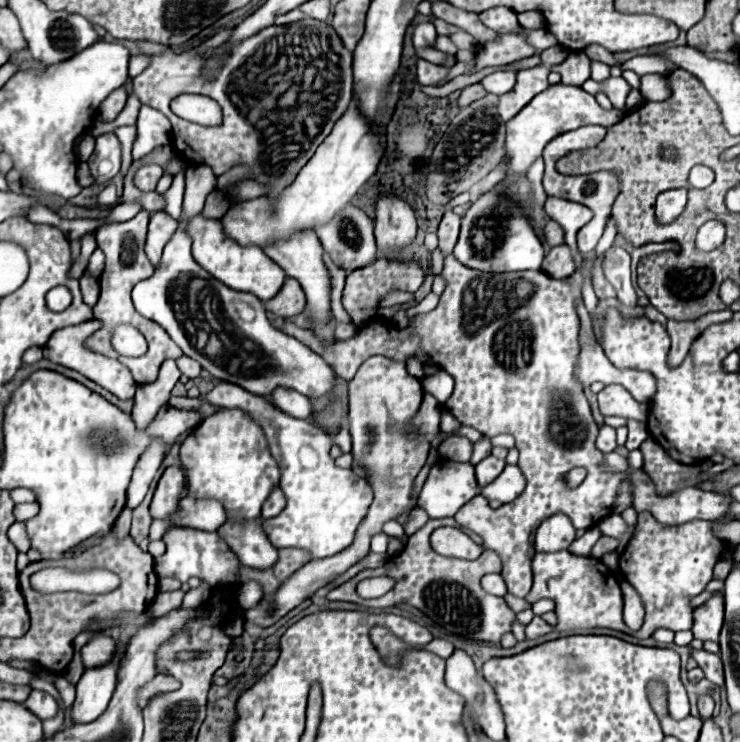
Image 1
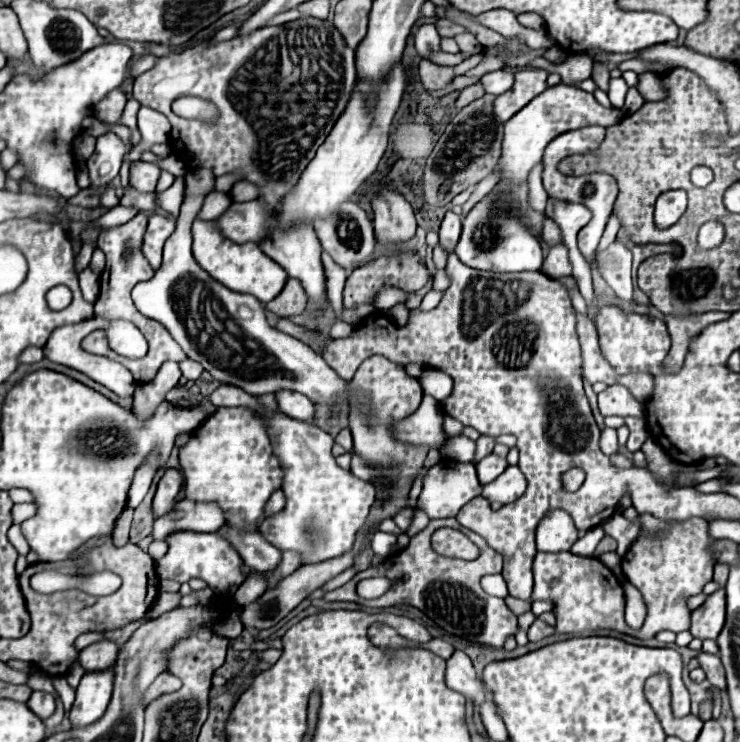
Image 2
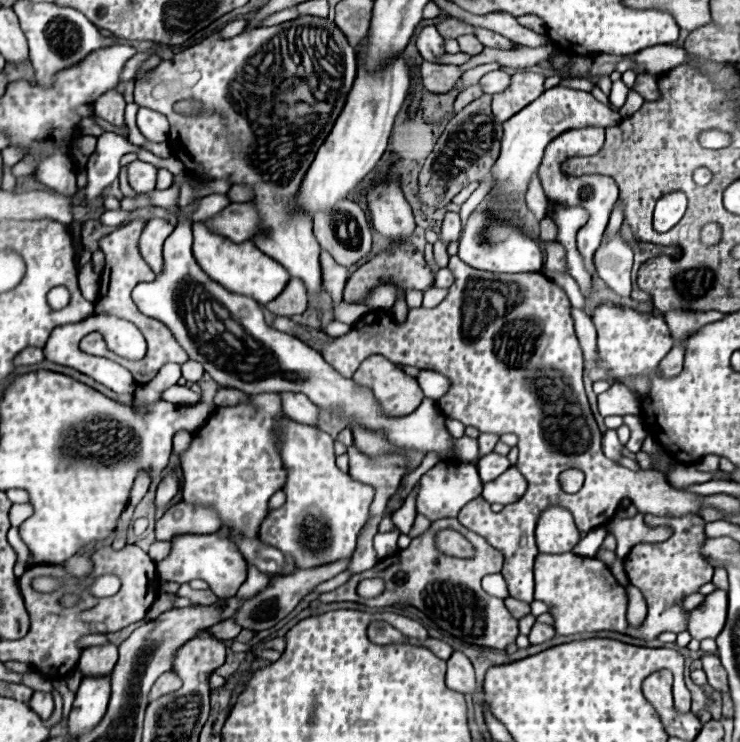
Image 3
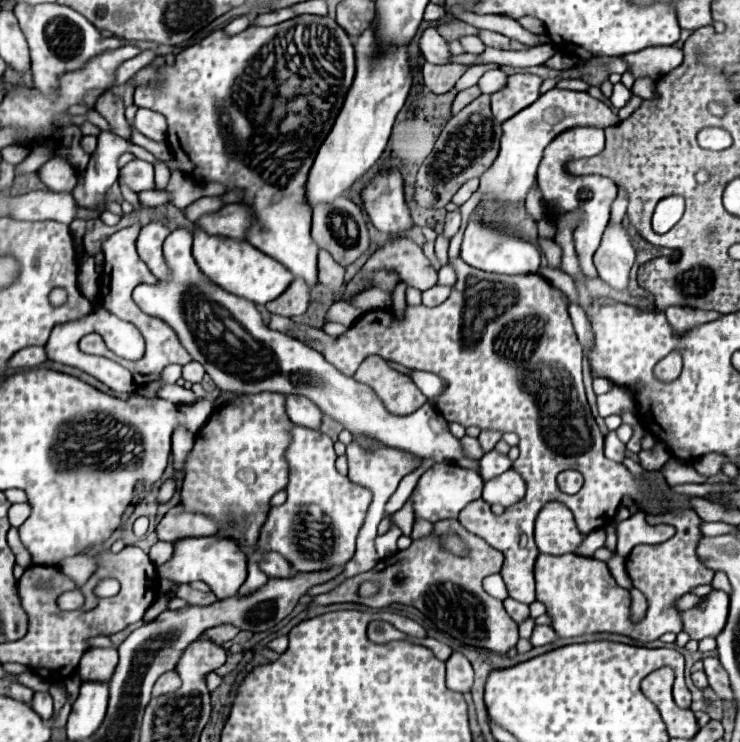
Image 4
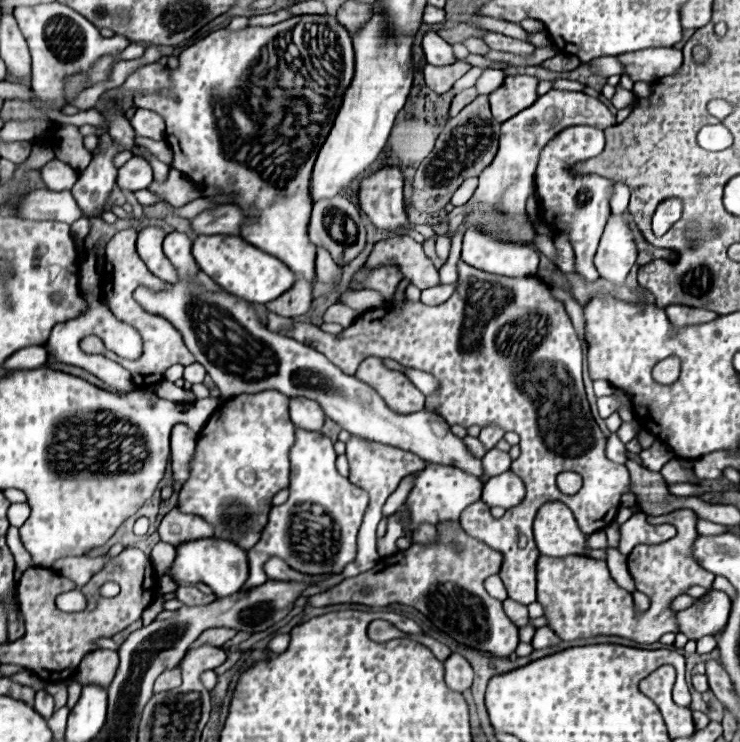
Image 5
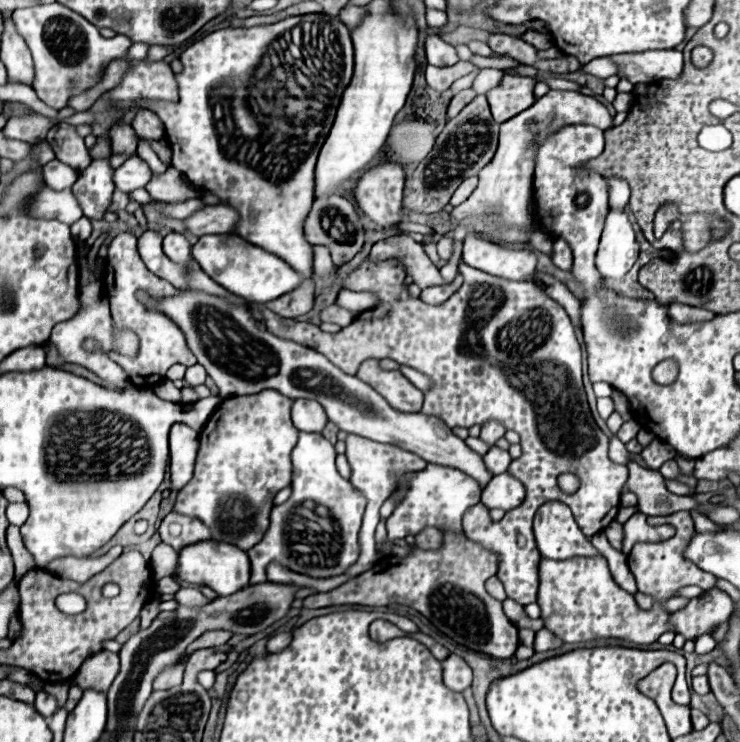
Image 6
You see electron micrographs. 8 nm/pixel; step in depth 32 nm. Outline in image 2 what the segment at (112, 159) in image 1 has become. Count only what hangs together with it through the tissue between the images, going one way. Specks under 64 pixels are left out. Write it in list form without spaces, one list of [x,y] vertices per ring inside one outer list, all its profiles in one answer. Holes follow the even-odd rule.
[[[106,132],[98,138],[96,150],[86,162],[88,174],[90,174],[90,188],[88,190],[92,194],[98,192],[100,188],[108,186],[118,176],[120,162],[126,152],[128,152],[126,144],[116,134]]]

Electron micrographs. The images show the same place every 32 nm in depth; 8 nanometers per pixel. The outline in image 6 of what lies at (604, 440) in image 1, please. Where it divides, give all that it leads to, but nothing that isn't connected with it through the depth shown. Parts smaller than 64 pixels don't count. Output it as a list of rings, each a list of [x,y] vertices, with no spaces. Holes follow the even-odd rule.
[[[616,436],[610,438],[610,460],[616,464],[632,462],[632,454],[626,450],[626,446]]]

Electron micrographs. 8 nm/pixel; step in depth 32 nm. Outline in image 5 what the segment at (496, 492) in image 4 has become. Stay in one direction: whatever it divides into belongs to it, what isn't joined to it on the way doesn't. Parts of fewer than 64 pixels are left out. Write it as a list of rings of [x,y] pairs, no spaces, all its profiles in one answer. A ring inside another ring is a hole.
[[[512,472],[494,476],[484,484],[482,502],[486,502],[490,508],[502,506],[504,510],[508,510],[512,506],[518,506],[522,500],[524,500],[524,484]]]

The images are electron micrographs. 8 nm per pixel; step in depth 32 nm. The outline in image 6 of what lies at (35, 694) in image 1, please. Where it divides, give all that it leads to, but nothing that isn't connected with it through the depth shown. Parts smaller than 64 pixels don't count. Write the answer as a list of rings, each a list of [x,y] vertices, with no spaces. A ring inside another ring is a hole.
[[[40,690],[40,692],[36,694],[34,708],[36,708],[42,716],[50,718],[50,716],[58,710],[58,702],[56,702],[56,698],[54,698],[54,696],[50,696],[50,694],[46,694],[46,692],[42,692],[42,690]]]

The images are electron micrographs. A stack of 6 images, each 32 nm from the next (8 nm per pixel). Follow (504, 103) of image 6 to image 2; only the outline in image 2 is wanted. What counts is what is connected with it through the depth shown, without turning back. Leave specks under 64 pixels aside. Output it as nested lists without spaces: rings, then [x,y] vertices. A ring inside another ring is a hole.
[[[522,70],[514,74],[514,88],[510,92],[504,92],[502,96],[496,96],[494,100],[494,114],[498,120],[506,122],[516,112],[520,112],[534,96],[542,94],[546,90],[546,70]]]

